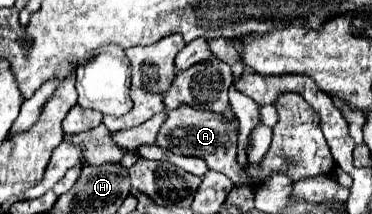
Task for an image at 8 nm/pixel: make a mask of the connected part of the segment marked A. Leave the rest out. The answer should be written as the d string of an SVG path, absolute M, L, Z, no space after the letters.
M181 105L179 109L167 111L167 119L161 125L161 133L157 133L155 145L161 149L169 149L177 155L185 157L201 157L209 163L209 169L227 175L237 185L253 185L253 179L247 171L237 163L237 123L227 121L211 111L193 109L189 105Z

